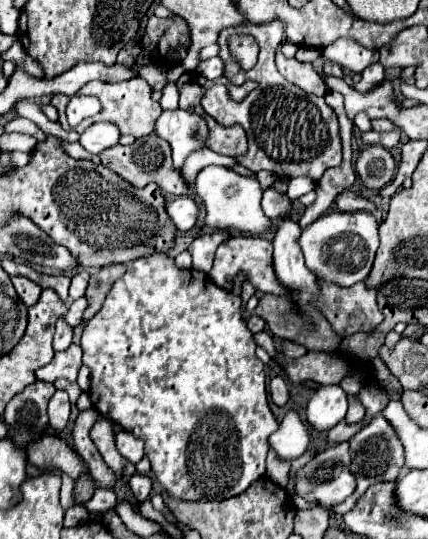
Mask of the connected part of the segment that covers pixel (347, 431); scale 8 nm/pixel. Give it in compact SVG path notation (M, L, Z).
M341 421L341 423L337 423L337 425L327 433L327 443L331 443L331 445L343 443L343 441L347 441L347 437L351 437L351 433L357 433L363 425L365 425L365 423L361 423L361 425L345 425L345 423Z

